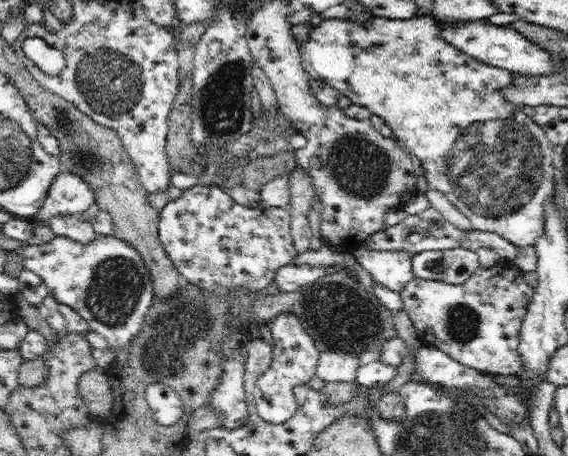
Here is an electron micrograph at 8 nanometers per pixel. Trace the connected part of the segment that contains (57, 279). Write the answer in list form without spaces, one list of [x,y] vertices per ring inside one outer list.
[[[97,234],[93,242],[83,244],[67,236],[56,236],[47,244],[24,247],[21,250],[21,257],[24,269],[37,274],[56,301],[69,306],[83,317],[87,321],[88,329],[101,334],[109,348],[125,348],[137,338],[143,320],[154,304],[155,292],[144,259],[133,246],[129,245],[129,242]]]

